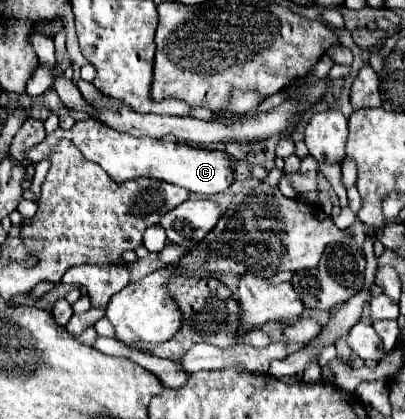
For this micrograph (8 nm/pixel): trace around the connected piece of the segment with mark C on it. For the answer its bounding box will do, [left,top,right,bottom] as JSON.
[25,119,233,195]

